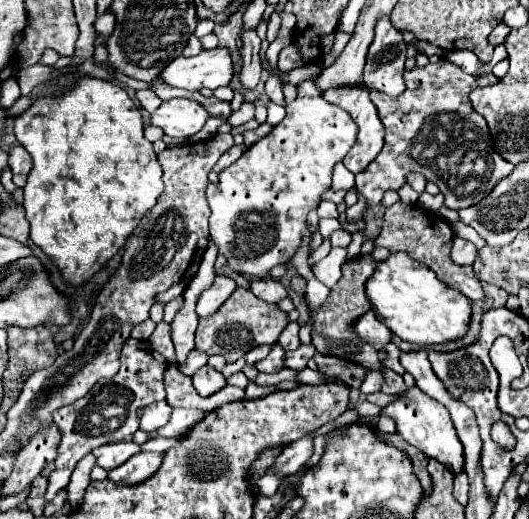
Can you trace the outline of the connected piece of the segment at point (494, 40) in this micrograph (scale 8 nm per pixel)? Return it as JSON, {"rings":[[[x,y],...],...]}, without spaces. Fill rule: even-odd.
{"rings":[[[499,23],[493,31],[491,31],[491,35],[488,37],[488,41],[491,45],[496,46],[497,43],[503,43],[505,41],[505,37],[507,37],[507,33],[509,33],[511,29],[505,25],[505,23]]]}

